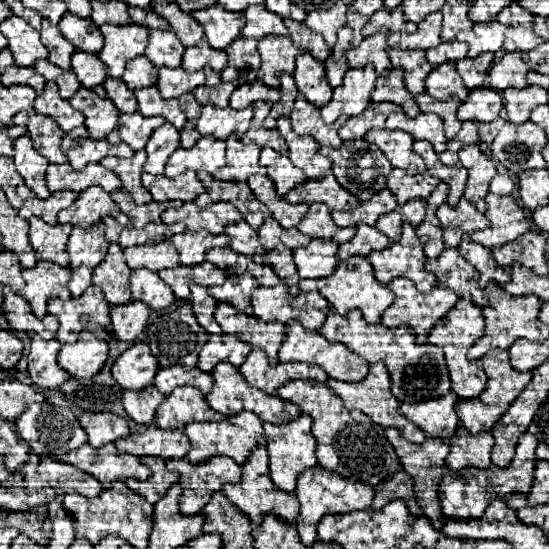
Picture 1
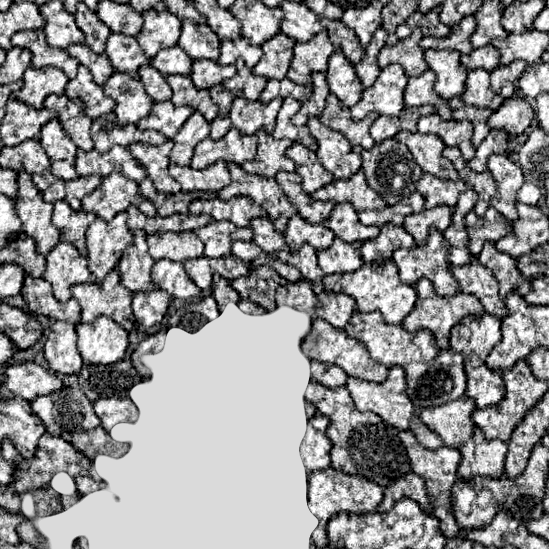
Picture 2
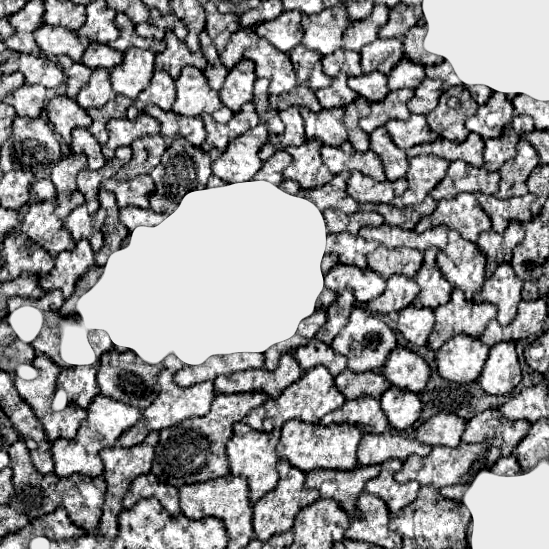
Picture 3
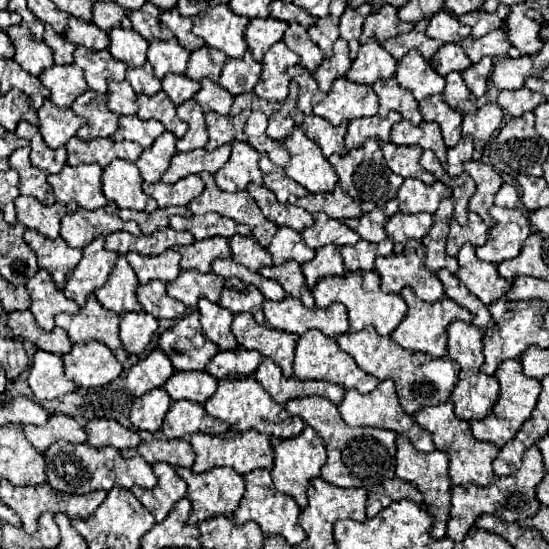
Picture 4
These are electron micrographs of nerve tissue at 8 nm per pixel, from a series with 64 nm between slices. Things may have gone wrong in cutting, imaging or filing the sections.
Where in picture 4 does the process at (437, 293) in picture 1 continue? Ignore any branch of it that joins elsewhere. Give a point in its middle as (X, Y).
(425, 329)

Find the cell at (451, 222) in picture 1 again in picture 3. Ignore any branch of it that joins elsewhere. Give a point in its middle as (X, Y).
(82, 226)

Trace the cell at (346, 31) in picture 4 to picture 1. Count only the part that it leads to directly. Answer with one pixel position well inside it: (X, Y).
(366, 6)

